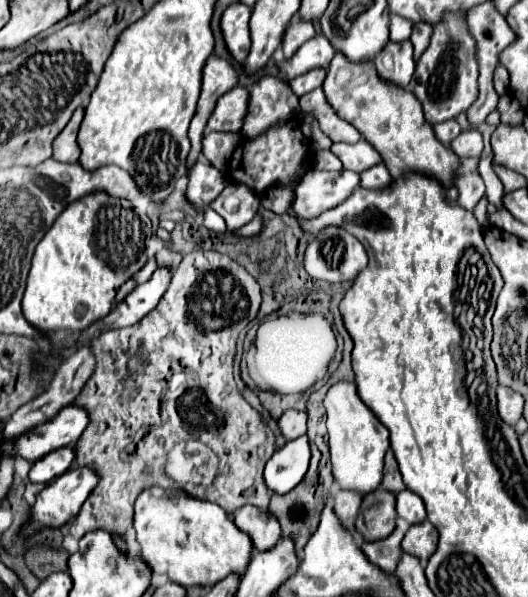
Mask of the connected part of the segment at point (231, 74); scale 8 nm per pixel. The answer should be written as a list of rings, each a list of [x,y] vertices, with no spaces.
[[[212,54],[212,58],[208,58],[208,64],[204,66],[204,72],[202,72],[202,94],[198,100],[198,110],[196,110],[196,114],[190,122],[190,130],[188,130],[188,138],[192,142],[188,162],[186,162],[188,172],[200,158],[204,126],[206,126],[206,120],[208,120],[216,100],[238,84],[238,76],[240,76],[238,70],[228,60],[224,60],[216,54]]]

